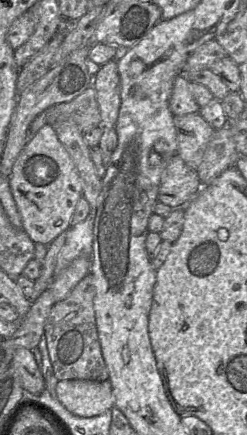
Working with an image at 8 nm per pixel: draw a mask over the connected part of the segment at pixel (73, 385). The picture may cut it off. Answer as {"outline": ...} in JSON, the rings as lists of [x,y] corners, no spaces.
{"outline":[[[109,379],[60,380],[56,384],[56,395],[69,412],[82,418],[101,415],[114,407],[114,394]]]}

